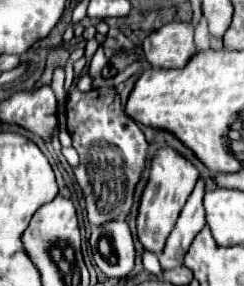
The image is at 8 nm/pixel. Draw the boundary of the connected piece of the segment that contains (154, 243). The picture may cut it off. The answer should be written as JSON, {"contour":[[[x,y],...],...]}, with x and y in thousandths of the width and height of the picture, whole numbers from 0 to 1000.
{"contour":[[[656,514],[631,542],[623,542],[623,570],[615,570],[615,612],[607,612],[607,640],[582,668],[574,689],[574,717],[566,717],[566,759],[557,759],[557,794],[566,794],[566,836],[590,857],[590,871],[656,892],[672,871],[672,850],[697,822],[697,808],[721,787],[721,766],[762,710],[762,696],[779,689],[795,647],[811,626],[811,591],[787,563],[770,563],[738,528],[721,528],[713,514]]]}

